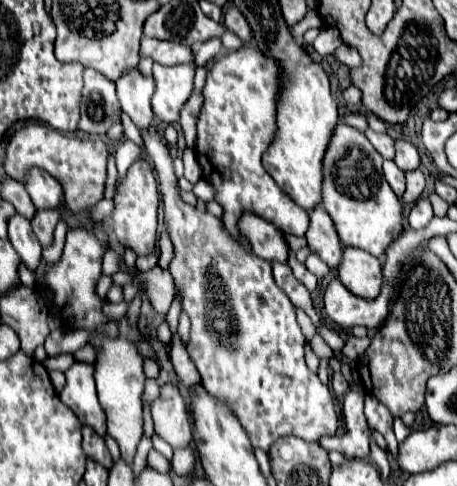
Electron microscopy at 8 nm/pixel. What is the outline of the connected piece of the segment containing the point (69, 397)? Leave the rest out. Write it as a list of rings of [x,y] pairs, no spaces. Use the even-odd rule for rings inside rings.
[[[74,362],[66,370],[66,386],[60,400],[76,414],[82,426],[90,426],[96,434],[106,436],[106,414],[98,402],[94,386],[94,364]]]

